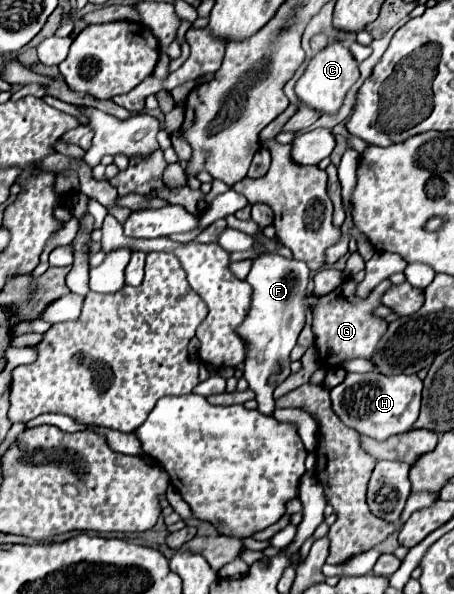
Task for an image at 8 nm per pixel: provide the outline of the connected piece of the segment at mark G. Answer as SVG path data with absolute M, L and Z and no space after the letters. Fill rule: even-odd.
M346 280L334 292L316 298L318 306L314 310L312 332L314 332L314 338L316 338L316 348L318 348L322 366L338 368L348 358L370 358L374 354L374 350L378 346L378 340L380 340L380 334L384 334L388 324L382 318L372 316L372 310L380 304L380 298L382 298L384 290L388 290L390 286L392 286L392 282L384 280L366 300L360 300L356 296L356 292L354 292L356 290L356 282L354 280ZM348 290L352 290L350 296L346 294Z

